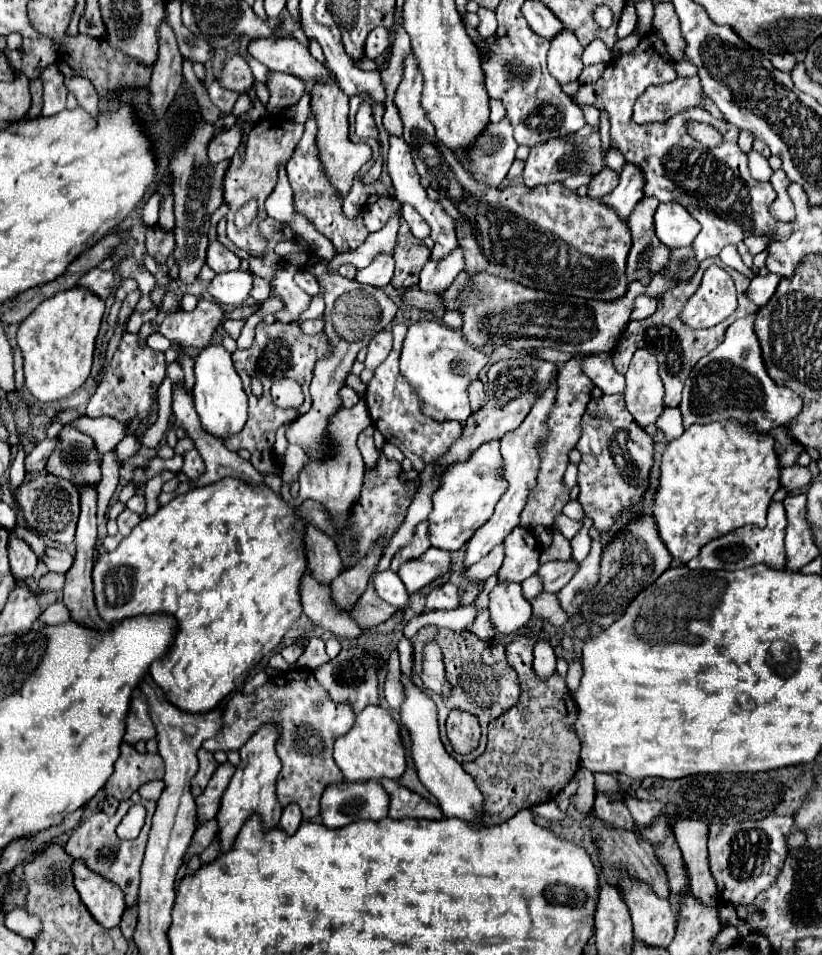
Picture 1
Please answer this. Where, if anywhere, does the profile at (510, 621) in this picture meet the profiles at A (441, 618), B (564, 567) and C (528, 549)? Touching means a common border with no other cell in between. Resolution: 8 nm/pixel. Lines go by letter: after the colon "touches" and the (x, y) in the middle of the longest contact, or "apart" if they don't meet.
A: touches (489, 594)
B: apart
C: touches (510, 581)

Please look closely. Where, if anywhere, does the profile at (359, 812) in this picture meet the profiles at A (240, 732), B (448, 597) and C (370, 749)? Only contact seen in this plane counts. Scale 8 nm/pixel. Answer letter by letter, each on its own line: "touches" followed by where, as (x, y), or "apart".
A: touches (323, 793)
B: apart
C: touches (362, 781)

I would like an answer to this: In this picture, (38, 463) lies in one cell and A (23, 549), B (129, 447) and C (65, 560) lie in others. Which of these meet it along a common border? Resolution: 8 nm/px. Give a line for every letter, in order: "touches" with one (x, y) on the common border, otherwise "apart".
A: apart
B: apart
C: apart

